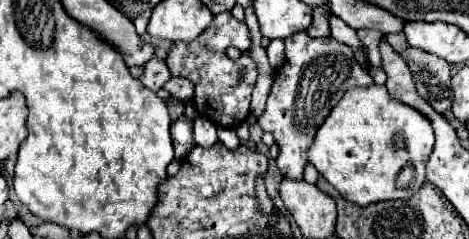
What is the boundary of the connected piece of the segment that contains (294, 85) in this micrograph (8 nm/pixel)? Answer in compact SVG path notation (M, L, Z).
M305 32L285 38L285 64L275 72L273 86L265 112L257 118L257 124L275 136L279 146L277 168L285 178L303 180L307 166L307 150L317 134L317 128L325 122L329 112L337 106L343 94L357 86L371 86L373 78L367 70L357 66L353 50L337 42L335 38L309 38Z

